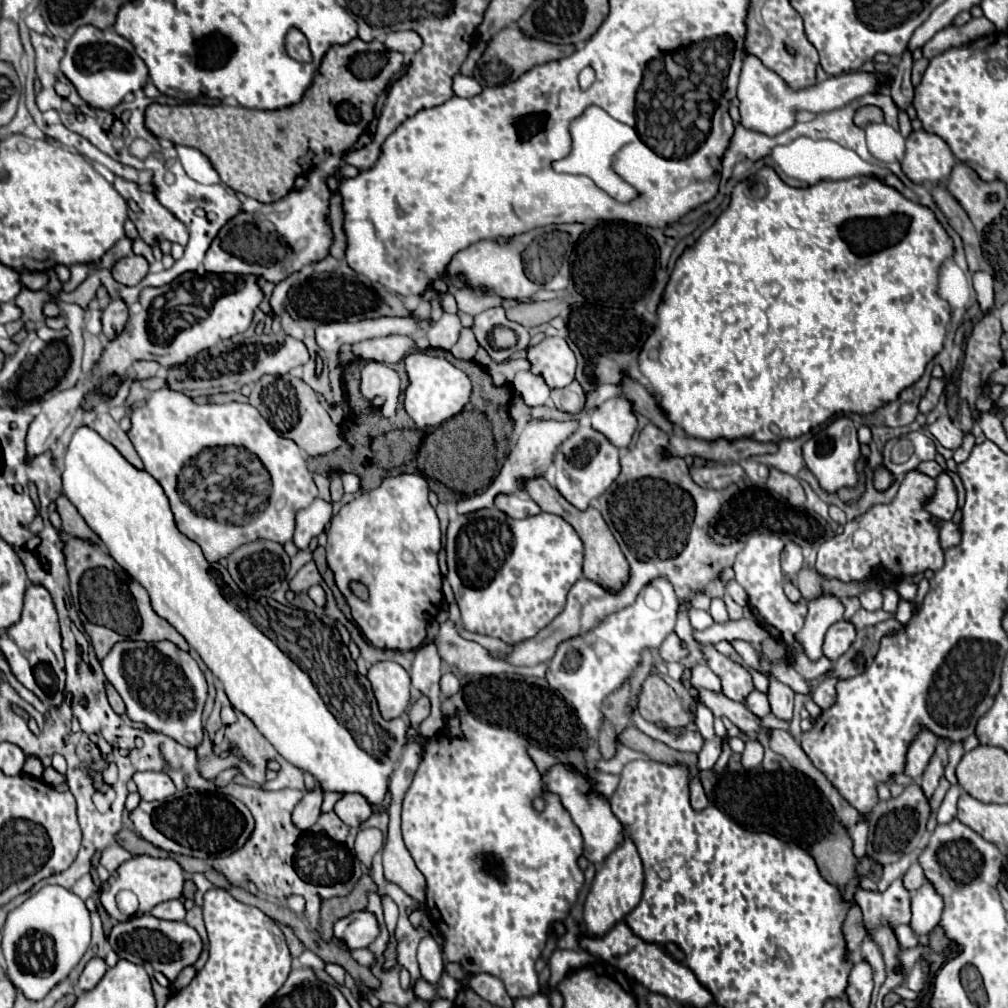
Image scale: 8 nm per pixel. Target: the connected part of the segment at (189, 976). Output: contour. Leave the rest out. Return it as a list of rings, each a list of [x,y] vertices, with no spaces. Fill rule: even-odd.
[[[187,966],[187,968],[183,968],[181,974],[179,974],[179,978],[177,978],[175,982],[171,982],[171,990],[175,992],[175,990],[187,986],[187,984],[193,980],[193,976],[195,976],[195,966]]]

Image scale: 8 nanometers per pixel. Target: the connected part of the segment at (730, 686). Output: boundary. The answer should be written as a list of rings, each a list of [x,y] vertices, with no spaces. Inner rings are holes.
[[[703,644],[701,652],[703,652],[707,666],[719,676],[721,692],[727,698],[743,704],[745,698],[755,690],[749,670],[743,668],[741,664],[729,660],[727,656],[723,656],[719,650],[715,650],[713,644]]]

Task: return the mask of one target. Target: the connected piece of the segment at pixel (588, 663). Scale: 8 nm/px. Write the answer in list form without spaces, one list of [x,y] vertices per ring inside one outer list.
[[[659,576],[639,592],[635,604],[607,616],[605,622],[601,622],[589,634],[571,638],[559,646],[547,670],[547,680],[559,692],[559,696],[565,698],[565,702],[577,712],[577,718],[587,728],[591,740],[597,740],[599,734],[599,706],[603,698],[617,690],[629,678],[629,674],[639,664],[643,648],[659,648],[663,638],[673,632],[677,606],[679,600],[673,584],[665,576]]]

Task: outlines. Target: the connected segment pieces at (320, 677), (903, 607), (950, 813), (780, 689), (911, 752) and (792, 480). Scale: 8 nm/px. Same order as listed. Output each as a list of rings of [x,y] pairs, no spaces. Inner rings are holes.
[[[87,426],[77,428],[67,446],[63,492],[107,546],[115,562],[149,592],[153,610],[197,650],[207,668],[225,686],[231,704],[257,726],[287,762],[311,772],[325,792],[359,792],[373,806],[383,800],[389,774],[405,748],[407,724],[401,718],[391,722],[381,718],[369,680],[357,672],[351,658],[343,656],[339,630],[329,618],[283,606],[271,598],[253,600],[235,592],[227,570],[221,564],[207,562],[201,548],[179,534],[167,496],[155,478],[131,466],[109,442]]]
[[[901,600],[901,602],[899,602],[899,608],[897,608],[897,612],[895,612],[897,622],[899,622],[901,626],[907,626],[909,620],[911,620],[911,616],[913,616],[913,604],[907,602],[907,600]]]
[[[955,784],[955,786],[951,786],[951,788],[947,790],[945,800],[941,802],[939,812],[937,812],[937,822],[939,822],[939,824],[951,822],[951,820],[955,818],[955,814],[957,814],[957,800],[959,800],[959,796],[961,796],[961,788],[959,788],[957,784]]]
[[[771,676],[771,686],[769,686],[769,692],[767,692],[767,698],[769,698],[769,704],[771,704],[771,712],[779,720],[791,722],[791,718],[793,718],[793,698],[795,698],[795,692],[789,686],[777,682]]]
[[[921,728],[921,732],[915,736],[915,740],[907,750],[905,774],[913,780],[919,780],[933,752],[935,752],[935,734],[929,728]]]
[[[769,468],[767,486],[773,492],[787,498],[793,506],[803,506],[803,502],[805,502],[805,492],[803,492],[799,480],[795,476],[791,476],[791,474],[785,474],[785,472],[777,470],[777,468]]]

